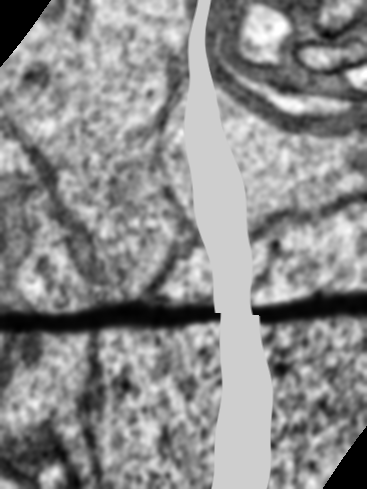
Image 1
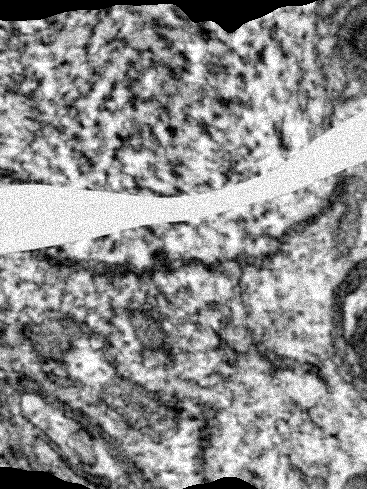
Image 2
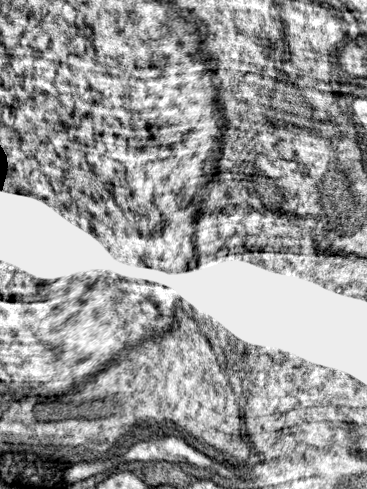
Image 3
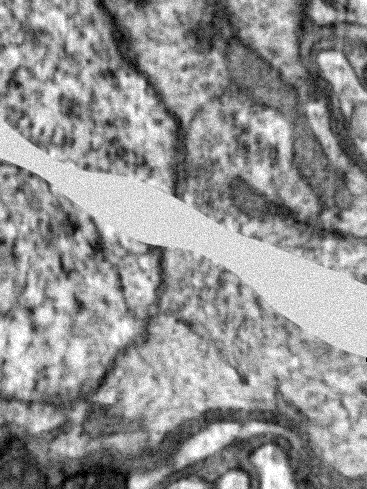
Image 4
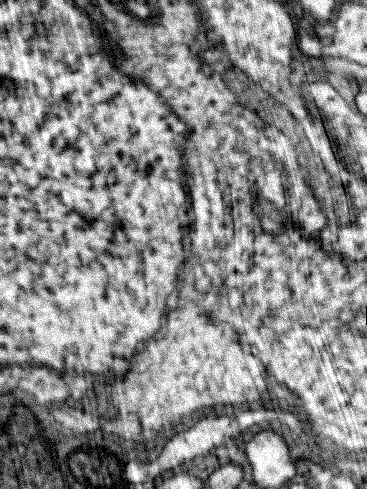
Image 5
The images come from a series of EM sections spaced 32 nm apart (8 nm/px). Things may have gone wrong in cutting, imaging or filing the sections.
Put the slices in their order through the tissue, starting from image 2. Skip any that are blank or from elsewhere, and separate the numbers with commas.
2, 3, 1, 4, 5

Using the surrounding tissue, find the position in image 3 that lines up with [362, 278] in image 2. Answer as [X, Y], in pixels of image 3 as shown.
[149, 439]

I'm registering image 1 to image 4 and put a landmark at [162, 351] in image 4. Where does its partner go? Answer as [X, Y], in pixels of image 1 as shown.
[268, 194]

